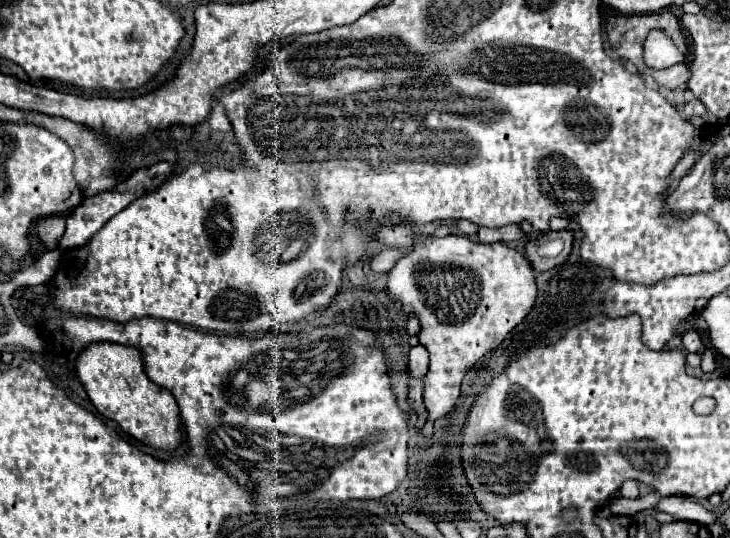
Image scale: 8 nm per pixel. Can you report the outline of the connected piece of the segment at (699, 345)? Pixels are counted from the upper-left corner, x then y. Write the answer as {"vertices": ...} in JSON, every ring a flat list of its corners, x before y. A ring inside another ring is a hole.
{"vertices":[[689,330,683,334,683,346,687,352,693,352,693,354,703,354,705,352,705,346,699,338,699,334,695,330]]}

